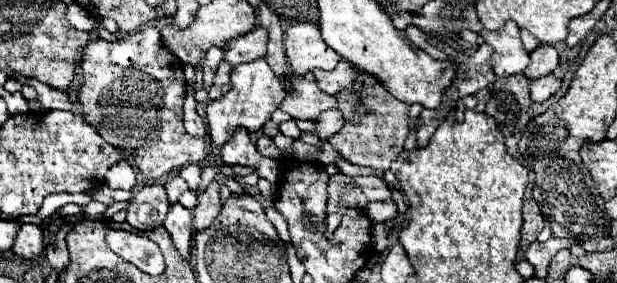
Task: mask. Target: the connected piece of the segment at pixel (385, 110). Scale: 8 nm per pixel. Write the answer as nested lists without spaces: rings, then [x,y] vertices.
[[[357,71],[355,91],[363,97],[363,101],[367,101],[367,105],[371,105],[371,109],[375,109],[375,113],[371,113],[371,117],[367,117],[367,121],[363,121],[363,125],[347,125],[345,123],[345,127],[337,135],[333,135],[329,139],[329,143],[351,163],[387,171],[391,161],[395,161],[397,155],[403,151],[403,143],[409,135],[409,129],[407,129],[409,105],[395,101],[395,97],[391,97],[391,93],[387,93],[371,75],[367,75],[363,71]]]

